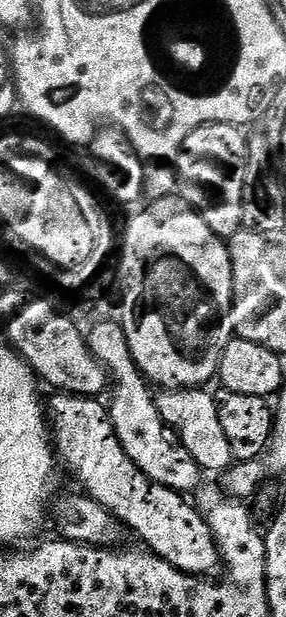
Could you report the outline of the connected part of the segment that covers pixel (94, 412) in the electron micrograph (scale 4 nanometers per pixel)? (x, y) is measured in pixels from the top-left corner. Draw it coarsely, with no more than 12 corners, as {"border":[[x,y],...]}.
{"border":[[54,392],[62,466],[142,546],[184,573],[222,568],[186,494],[123,451],[104,400]]}

